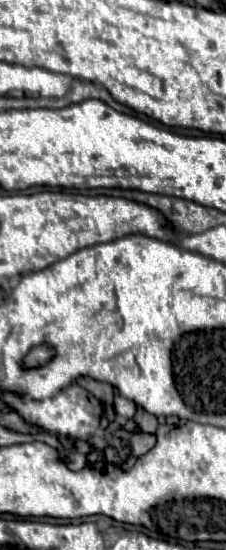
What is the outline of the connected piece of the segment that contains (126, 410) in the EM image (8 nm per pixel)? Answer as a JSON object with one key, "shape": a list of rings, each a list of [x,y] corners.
{"shape":[[[116,395],[116,397],[114,397],[114,409],[116,409],[118,415],[122,415],[122,417],[126,417],[126,419],[132,419],[134,413],[136,413],[136,405],[134,405],[130,399],[122,397],[122,395]]]}

